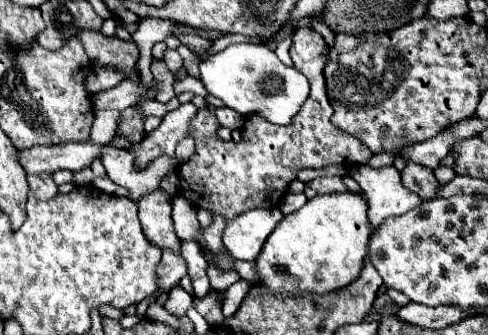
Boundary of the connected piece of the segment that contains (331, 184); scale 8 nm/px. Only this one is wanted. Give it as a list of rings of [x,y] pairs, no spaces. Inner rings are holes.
[[[339,176],[335,178],[315,178],[305,184],[305,196],[311,200],[319,194],[333,194],[333,192],[345,192],[345,184],[341,182]]]

